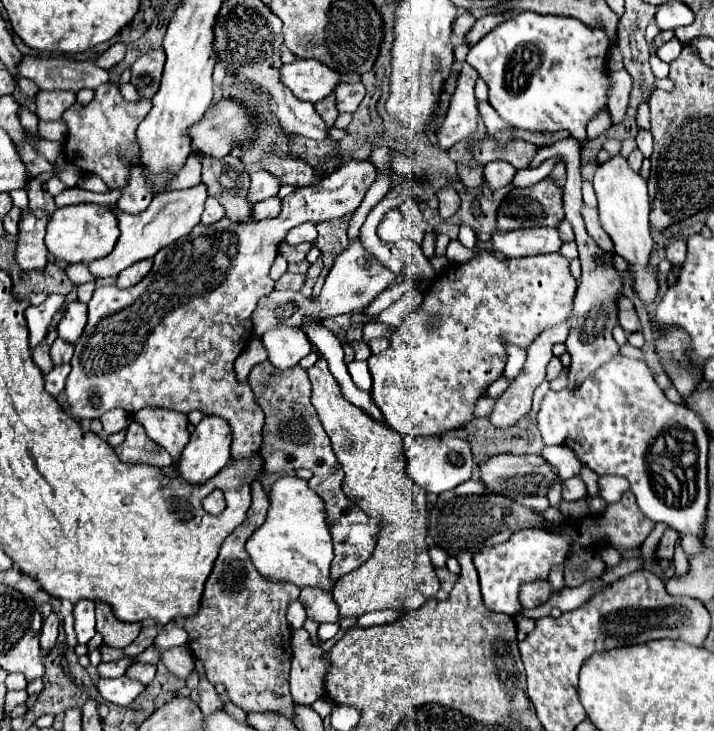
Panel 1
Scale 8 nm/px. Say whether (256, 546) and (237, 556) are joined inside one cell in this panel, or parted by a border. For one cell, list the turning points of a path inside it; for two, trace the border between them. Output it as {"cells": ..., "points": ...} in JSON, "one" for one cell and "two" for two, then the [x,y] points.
{"cells":"two","points":[[268,494],[269,508],[266,519],[261,527],[253,531],[245,547],[247,553],[251,556],[253,565],[257,567],[265,579],[295,585]]}

